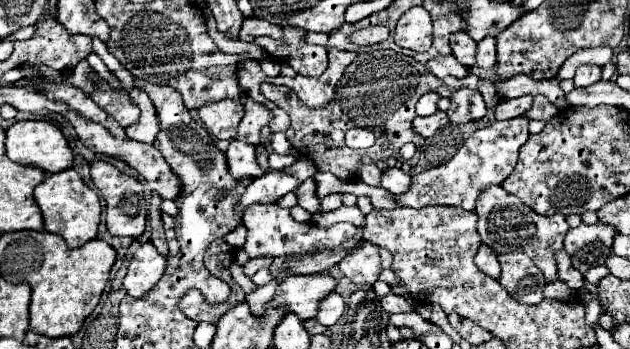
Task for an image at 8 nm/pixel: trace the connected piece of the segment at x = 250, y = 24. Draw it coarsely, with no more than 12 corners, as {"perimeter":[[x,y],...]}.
{"perimeter":[[243,17],[241,41],[257,35],[281,37],[281,27],[259,19]]}

